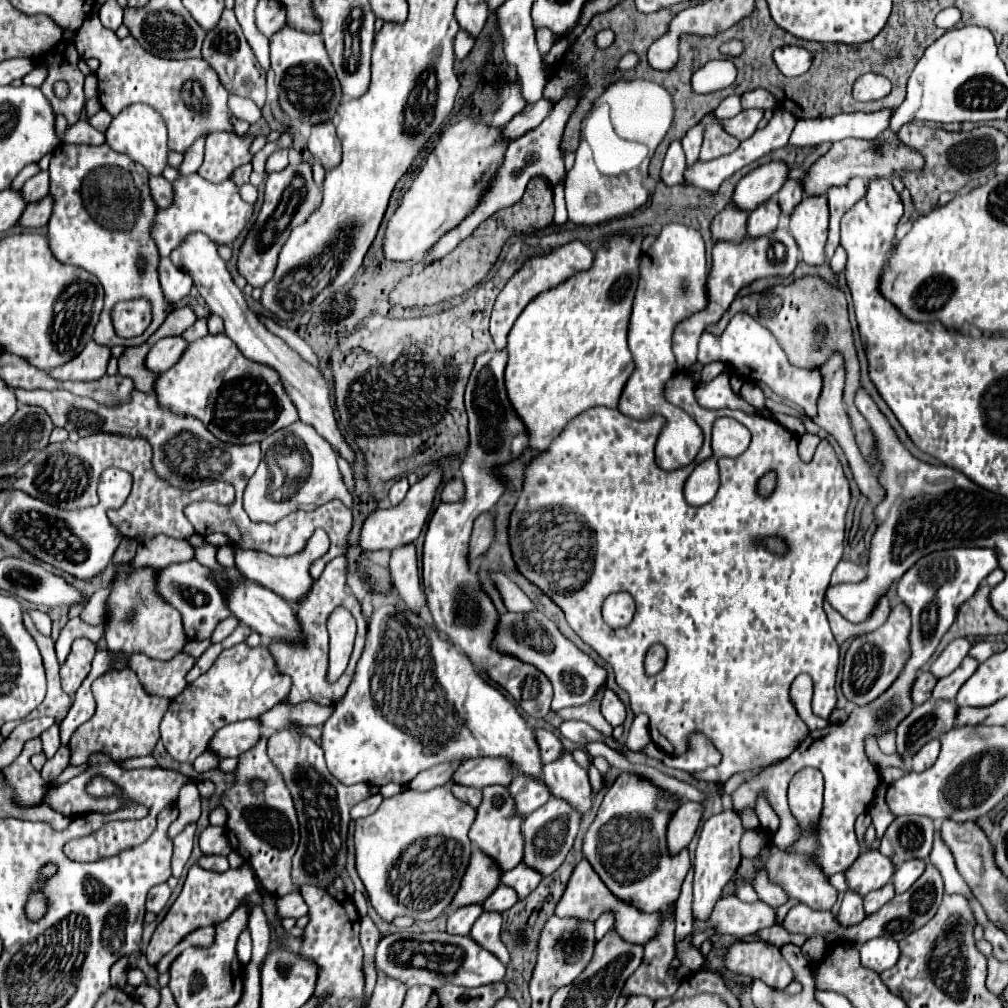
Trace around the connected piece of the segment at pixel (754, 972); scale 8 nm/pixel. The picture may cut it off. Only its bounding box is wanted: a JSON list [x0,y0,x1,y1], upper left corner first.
[724,940,794,988]

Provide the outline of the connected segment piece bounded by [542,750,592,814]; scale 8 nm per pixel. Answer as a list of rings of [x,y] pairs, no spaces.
[[[564,750],[562,756],[542,766],[542,780],[550,786],[552,796],[570,800],[582,814],[592,806],[592,786],[586,770],[574,760],[572,752]]]

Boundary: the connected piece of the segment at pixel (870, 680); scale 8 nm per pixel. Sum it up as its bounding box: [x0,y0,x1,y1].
[842,604,910,706]

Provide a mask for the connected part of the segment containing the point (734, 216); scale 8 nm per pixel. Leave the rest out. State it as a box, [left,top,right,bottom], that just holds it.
[710,204,748,242]

